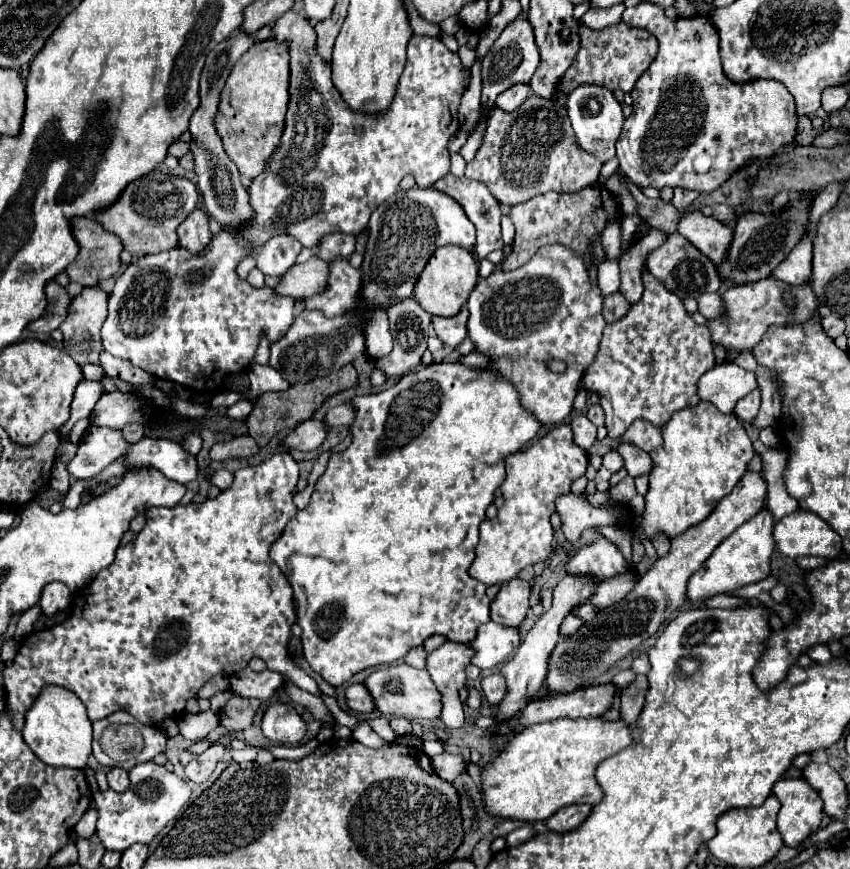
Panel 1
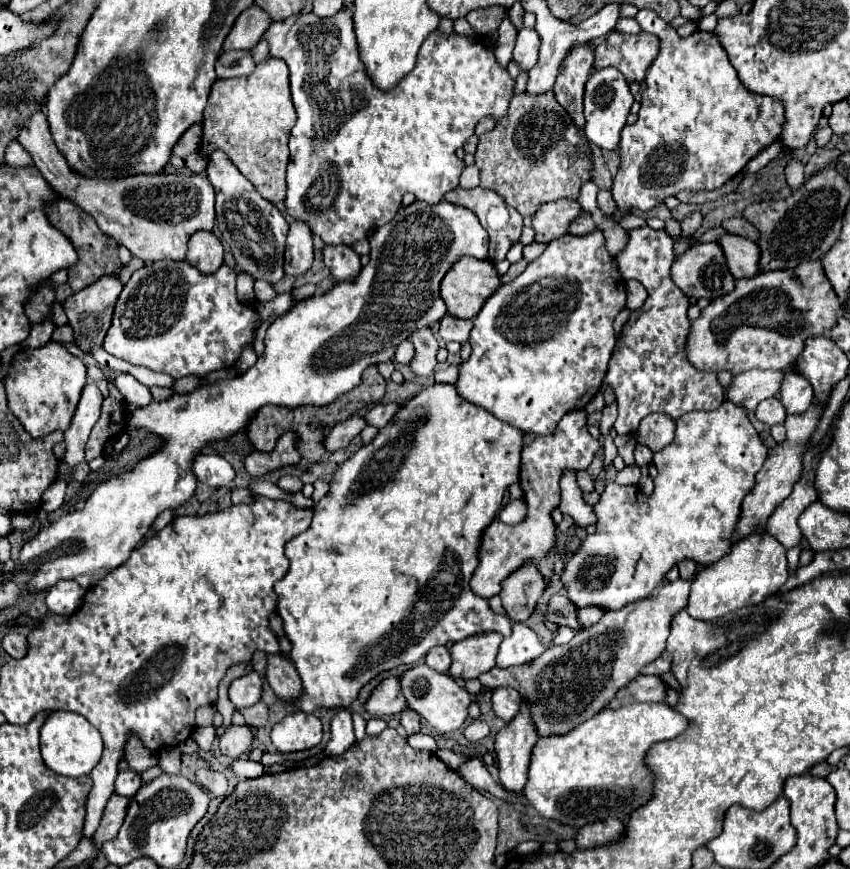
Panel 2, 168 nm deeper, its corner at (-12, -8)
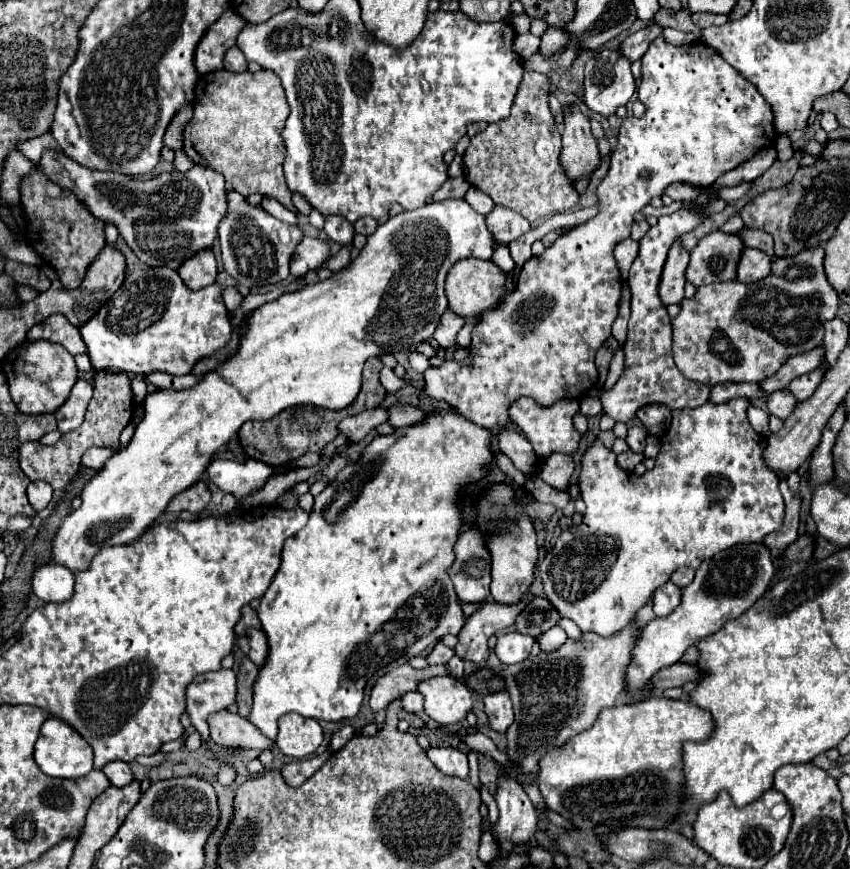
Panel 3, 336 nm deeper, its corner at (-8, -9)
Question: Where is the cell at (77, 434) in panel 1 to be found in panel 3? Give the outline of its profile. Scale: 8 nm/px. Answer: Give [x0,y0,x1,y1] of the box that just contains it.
[19,371,133,489]

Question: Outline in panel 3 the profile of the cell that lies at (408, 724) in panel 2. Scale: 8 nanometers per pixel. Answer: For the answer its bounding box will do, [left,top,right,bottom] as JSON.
[401,691,423,713]

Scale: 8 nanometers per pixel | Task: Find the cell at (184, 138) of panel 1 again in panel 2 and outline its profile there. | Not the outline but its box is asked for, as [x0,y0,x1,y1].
[173,124,201,160]

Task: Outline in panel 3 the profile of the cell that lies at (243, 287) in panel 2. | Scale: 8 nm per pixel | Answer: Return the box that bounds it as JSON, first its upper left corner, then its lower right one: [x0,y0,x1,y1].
[223,287,241,311]

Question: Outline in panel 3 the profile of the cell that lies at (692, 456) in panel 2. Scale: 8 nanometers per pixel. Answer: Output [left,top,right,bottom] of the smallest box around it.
[539,399,785,637]

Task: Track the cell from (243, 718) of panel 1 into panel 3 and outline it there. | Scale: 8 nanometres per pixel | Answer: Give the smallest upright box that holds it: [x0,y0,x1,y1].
[237,657,257,717]

